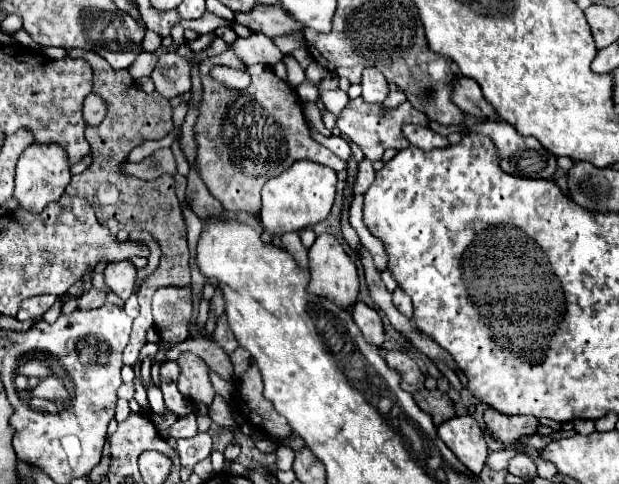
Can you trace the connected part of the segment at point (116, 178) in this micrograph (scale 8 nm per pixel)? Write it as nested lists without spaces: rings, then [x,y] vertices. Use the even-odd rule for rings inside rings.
[[[79,51],[79,53],[69,53],[71,57],[81,57],[91,63],[93,67],[93,91],[99,93],[107,105],[107,117],[103,119],[101,125],[97,127],[87,127],[87,141],[93,151],[93,165],[71,177],[71,183],[67,185],[67,193],[79,195],[93,203],[95,215],[105,225],[113,235],[117,231],[133,231],[133,229],[147,229],[151,231],[157,241],[161,243],[161,263],[159,267],[143,281],[141,293],[139,293],[139,305],[141,313],[133,321],[133,333],[131,341],[123,353],[123,363],[133,365],[139,357],[141,347],[147,343],[145,333],[147,329],[153,327],[153,315],[151,315],[151,297],[157,289],[161,287],[181,287],[191,281],[189,275],[189,249],[187,249],[187,239],[185,239],[185,219],[181,213],[179,199],[175,195],[175,181],[171,175],[161,175],[159,179],[153,181],[143,181],[131,175],[125,175],[121,171],[121,165],[127,161],[127,155],[131,153],[133,147],[141,145],[147,139],[163,139],[171,127],[173,127],[173,105],[169,99],[165,99],[161,93],[145,93],[141,91],[135,81],[131,79],[127,69],[113,69],[103,57],[99,57],[93,51]],[[131,103],[133,103],[133,113],[131,113]]]

